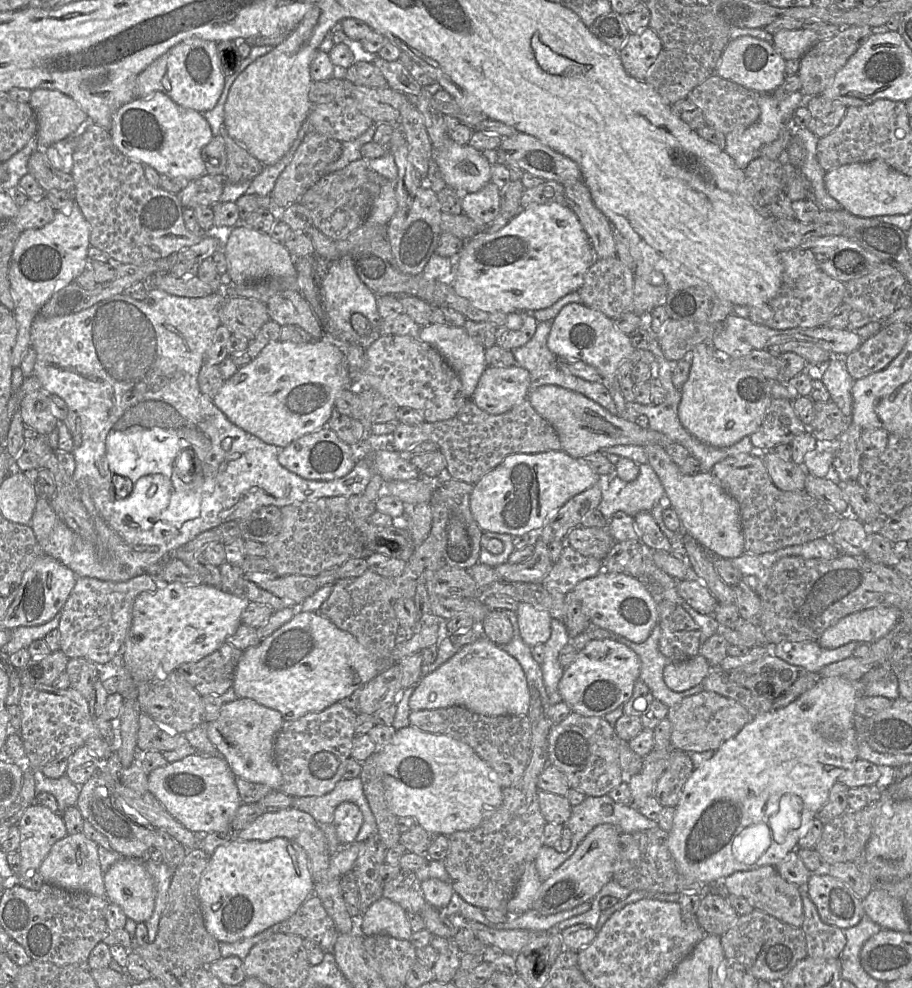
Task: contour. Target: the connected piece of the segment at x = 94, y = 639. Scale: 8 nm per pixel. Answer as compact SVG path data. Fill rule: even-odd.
M147 573L127 581L103 581L91 577L77 577L69 597L61 609L57 629L60 649L67 658L82 658L97 664L111 661L119 652L131 628L133 605L139 594L155 591L161 586L156 576Z

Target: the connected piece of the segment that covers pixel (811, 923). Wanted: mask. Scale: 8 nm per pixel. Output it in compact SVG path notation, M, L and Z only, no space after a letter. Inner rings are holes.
M806 886L800 887L803 902L803 923L801 929L805 935L807 956L812 958L836 959L840 957L846 936L842 929L825 924L810 900Z

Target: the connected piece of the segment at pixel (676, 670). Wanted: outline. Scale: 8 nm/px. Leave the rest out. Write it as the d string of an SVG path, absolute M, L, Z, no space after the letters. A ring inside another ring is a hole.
M700 654L682 661L672 662L663 670L665 684L675 692L684 692L700 684L710 671L710 665Z

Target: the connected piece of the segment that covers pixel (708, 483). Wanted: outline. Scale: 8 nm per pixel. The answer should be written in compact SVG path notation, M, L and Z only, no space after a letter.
M650 444L644 448L648 464L663 485L668 507L678 514L684 533L691 535L703 548L719 557L733 559L741 556L745 550L738 502L720 486L710 472L685 475L672 461L666 447Z

